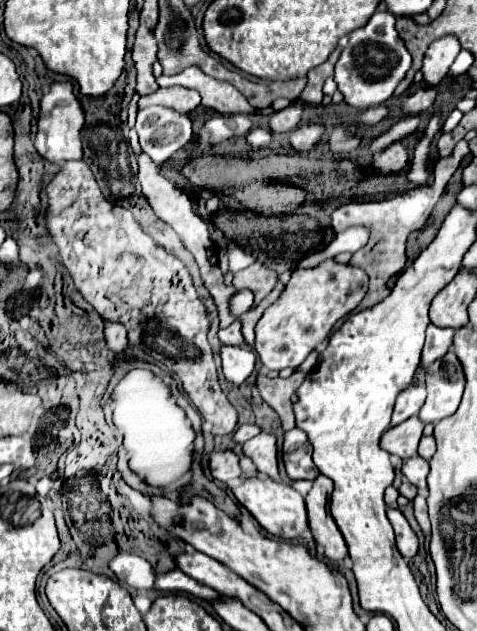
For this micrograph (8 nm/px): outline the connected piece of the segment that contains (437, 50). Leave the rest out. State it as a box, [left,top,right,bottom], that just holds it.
[423,35,461,85]

